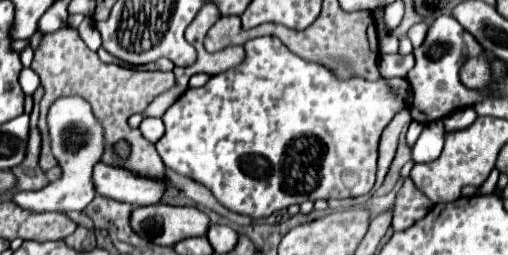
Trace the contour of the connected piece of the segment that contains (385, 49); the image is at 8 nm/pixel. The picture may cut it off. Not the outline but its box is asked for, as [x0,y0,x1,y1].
[379,35,399,54]

